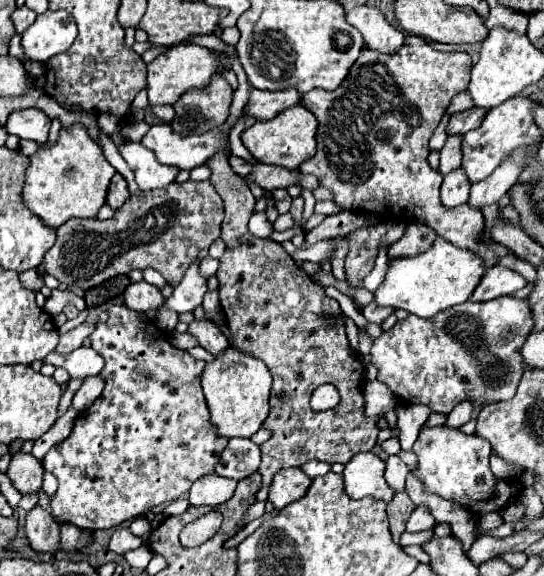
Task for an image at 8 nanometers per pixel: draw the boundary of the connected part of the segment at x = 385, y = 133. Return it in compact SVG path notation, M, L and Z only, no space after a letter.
M407 36L405 44L393 54L375 52L367 46L361 48L359 58L351 66L347 78L333 92L315 88L303 96L303 104L309 112L315 114L319 122L317 130L317 152L311 160L303 162L301 172L317 176L319 184L331 190L333 200L343 210L357 210L379 220L423 220L439 232L441 238L451 242L457 248L471 250L483 258L485 268L497 266L503 256L509 254L509 248L497 242L485 242L483 230L485 220L481 210L461 204L447 208L441 204L441 172L431 168L427 162L429 156L429 138L437 128L445 108L451 98L465 90L471 78L471 56L467 52L439 52L433 50L429 42L419 36Z

